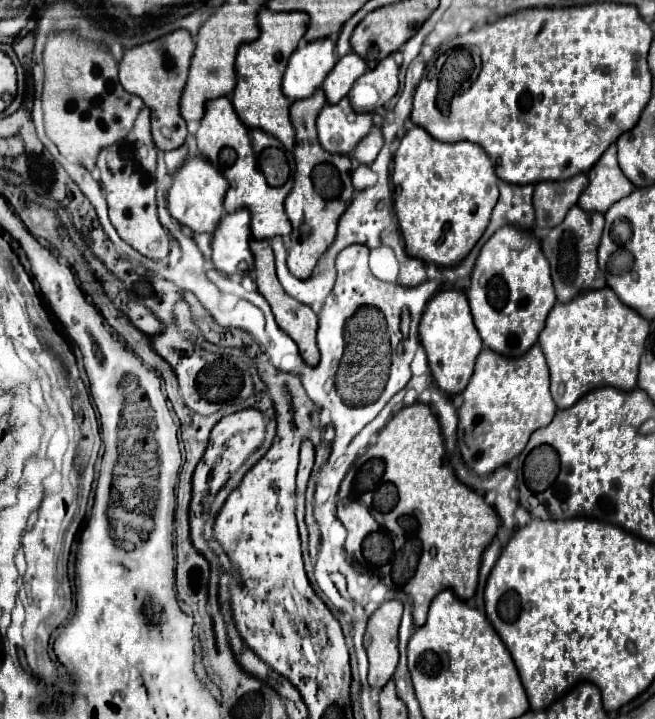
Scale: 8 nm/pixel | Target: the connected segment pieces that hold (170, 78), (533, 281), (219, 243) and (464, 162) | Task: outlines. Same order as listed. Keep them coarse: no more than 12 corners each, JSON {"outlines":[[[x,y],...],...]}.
{"outlines":[[[187,30],[127,48],[123,88],[151,110],[159,150],[185,142]],[[531,230],[483,244],[467,298],[487,348],[515,358],[557,300]],[[249,210],[225,214],[211,238],[213,264],[251,272]],[[413,126],[395,152],[405,248],[439,266],[465,258],[497,204],[473,142]]]}

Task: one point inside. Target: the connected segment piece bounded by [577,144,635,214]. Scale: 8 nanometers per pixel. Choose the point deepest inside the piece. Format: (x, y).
(607, 184)

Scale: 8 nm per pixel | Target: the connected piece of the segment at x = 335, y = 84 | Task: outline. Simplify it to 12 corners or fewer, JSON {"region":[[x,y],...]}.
{"region":[[349,52],[333,66],[321,86],[327,102],[337,104],[367,70]]}

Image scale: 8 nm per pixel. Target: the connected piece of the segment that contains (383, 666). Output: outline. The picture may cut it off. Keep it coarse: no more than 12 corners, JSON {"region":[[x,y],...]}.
{"region":[[387,600],[369,618],[363,646],[369,684],[397,668],[403,604]]}

